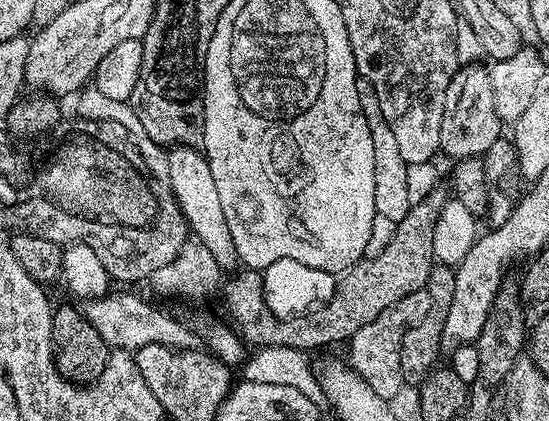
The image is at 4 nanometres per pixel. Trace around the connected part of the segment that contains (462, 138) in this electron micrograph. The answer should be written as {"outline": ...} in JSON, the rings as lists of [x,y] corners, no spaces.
{"outline":[[[460,65],[449,88],[445,88],[445,112],[441,116],[440,151],[448,154],[451,160],[479,158],[486,155],[493,144],[500,141],[501,123],[497,116],[497,104],[493,104],[493,84],[491,72],[486,65]]]}

